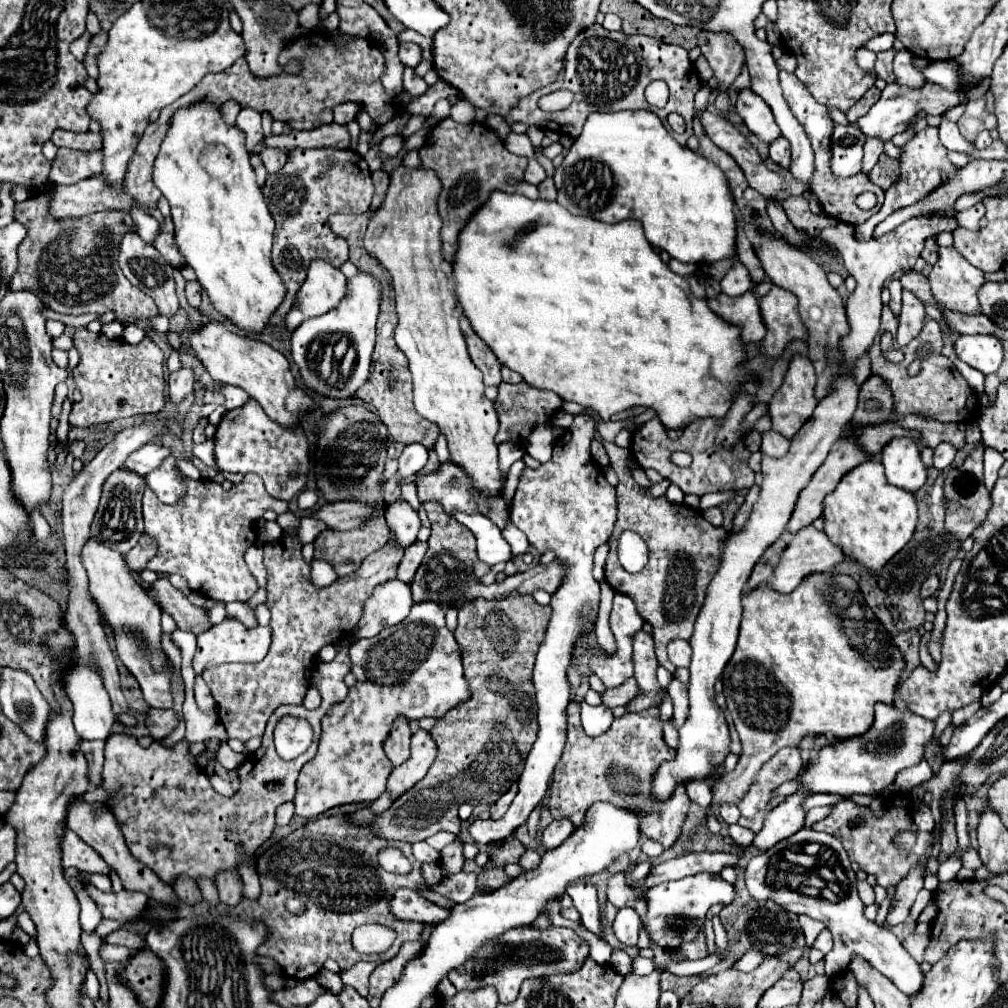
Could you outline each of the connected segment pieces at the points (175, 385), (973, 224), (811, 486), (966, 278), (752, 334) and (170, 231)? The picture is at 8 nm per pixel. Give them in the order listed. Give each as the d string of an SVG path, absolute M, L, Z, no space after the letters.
M180 369L168 377L168 399L172 405L180 405L188 393L194 391L194 373L190 369Z
M976 203L974 207L970 207L970 209L966 209L966 211L962 211L962 213L956 215L958 223L962 227L970 229L970 231L978 231L980 229L980 225L978 225L980 217L984 217L984 205L980 205L980 203Z
M840 437L836 441L836 445L832 447L832 451L828 453L826 461L818 467L818 471L814 473L814 477L810 479L810 483L802 489L802 493L798 495L798 501L796 501L796 507L794 507L794 515L790 517L788 525L786 525L786 531L788 533L796 533L800 531L804 525L810 525L814 519L818 519L822 515L822 499L834 491L834 487L838 485L838 481L842 479L844 473L848 473L850 469L854 469L856 465L860 465L862 461L866 461L868 455L850 439L850 437Z
M954 247L938 249L938 263L932 267L928 279L936 301L944 303L944 307L962 313L980 313L976 291L984 283L984 275Z
M752 291L738 297L720 293L708 299L708 307L718 317L740 329L740 339L744 345L758 343L766 335L766 327L762 323L760 309L758 309L758 299L754 297Z
M164 197L158 201L158 209L164 215L164 225L160 227L160 233L158 233L156 241L154 241L154 247L160 251L162 257L166 257L166 261L172 267L182 267L186 261L184 261L176 241L174 241L174 223L172 223L172 217L170 217L170 205L168 205L168 201Z

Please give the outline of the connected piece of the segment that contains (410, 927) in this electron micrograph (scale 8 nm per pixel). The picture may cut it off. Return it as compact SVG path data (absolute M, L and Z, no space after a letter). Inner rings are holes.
M344 815L310 819L306 827L280 839L258 857L258 875L262 893L256 901L242 899L236 907L228 907L224 915L236 915L240 919L260 919L270 929L270 939L258 949L258 955L272 957L282 965L284 973L292 979L308 979L316 975L326 959L334 959L340 969L348 969L358 961L388 961L392 959L402 941L416 941L422 933L422 923L406 923L396 919L388 911L388 897L394 889L416 889L424 883L420 863L414 859L410 845L402 841L386 841L372 831L362 829L346 821ZM384 845L400 849L412 863L412 871L406 875L388 873L378 863L378 853ZM286 899L300 899L306 911L294 915L286 909ZM362 923L382 923L398 933L396 943L384 955L362 955L352 949L350 935L354 927Z

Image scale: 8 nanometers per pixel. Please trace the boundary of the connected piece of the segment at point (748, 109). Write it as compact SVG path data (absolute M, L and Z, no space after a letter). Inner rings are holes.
M752 89L738 91L736 111L742 117L742 121L746 123L746 127L754 135L758 135L762 141L772 143L780 135L780 129L770 113L770 105L766 105L762 101L762 97L758 97Z

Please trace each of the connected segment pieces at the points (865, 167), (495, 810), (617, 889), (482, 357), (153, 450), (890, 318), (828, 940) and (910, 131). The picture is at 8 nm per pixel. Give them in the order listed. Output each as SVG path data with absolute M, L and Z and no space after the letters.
M866 139L866 145L864 145L864 159L862 159L862 173L868 173L872 169L872 165L876 165L880 153L884 149L884 143L882 141L876 141L876 139Z
M512 785L512 787L508 789L508 793L504 793L504 797L498 799L498 801L490 807L490 817L492 817L492 819L502 819L504 813L508 811L508 805L510 805L512 799L514 799L514 795L516 795L516 785Z
M616 873L610 881L608 881L608 901L620 909L622 905L630 905L640 913L641 919L646 918L647 902L644 897L636 897L634 887L624 885L624 873Z
M462 317L460 319L460 327L462 327L462 333L466 337L466 343L468 343L468 353L474 361L474 365L484 373L484 385L494 385L498 387L502 377L500 377L500 361L496 359L494 353L490 353L488 345L472 331L470 323Z
M148 443L148 445L140 447L138 451L134 451L134 453L126 459L124 467L130 469L130 471L136 471L136 473L140 473L140 475L148 475L150 471L158 469L158 467L164 463L164 459L168 459L170 455L172 455L172 451L170 451L168 447Z
M884 305L882 307L882 327L880 327L880 335L882 333L896 335L896 325L898 325L898 317L894 317L892 311L888 309L888 305Z
M824 929L824 931L816 937L816 941L814 941L812 947L814 947L814 949L820 949L822 953L828 953L828 951L832 949L832 935L830 935L830 931Z
M914 117L909 126L907 127L907 129L899 134L896 134L892 139L892 143L894 143L894 145L898 146L898 147L902 147L904 146L910 139L912 139L912 137L914 136L914 124L917 120L917 117Z

